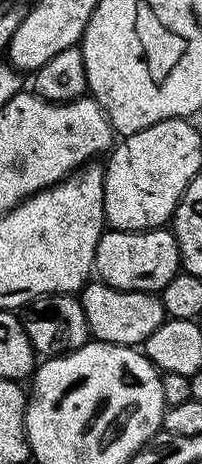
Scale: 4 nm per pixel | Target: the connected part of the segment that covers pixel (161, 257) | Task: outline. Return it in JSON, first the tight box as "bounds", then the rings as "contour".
{"bounds":[93,226,180,294],"contour":[[[166,226],[147,228],[144,232],[106,230],[96,246],[93,271],[101,283],[121,292],[158,294],[180,272],[178,243]]]}

